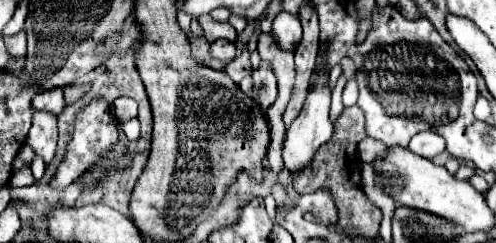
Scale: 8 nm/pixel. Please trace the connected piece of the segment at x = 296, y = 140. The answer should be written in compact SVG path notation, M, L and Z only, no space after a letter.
M323 84L321 88L313 88L309 90L307 98L305 98L305 106L301 110L301 114L297 116L297 120L287 128L287 136L285 136L285 146L283 146L283 160L285 160L285 168L289 172L301 172L303 168L307 168L315 156L315 152L319 150L321 144L325 144L331 136L333 136L333 126L329 122L329 104L331 104L331 92L329 92L329 84Z

